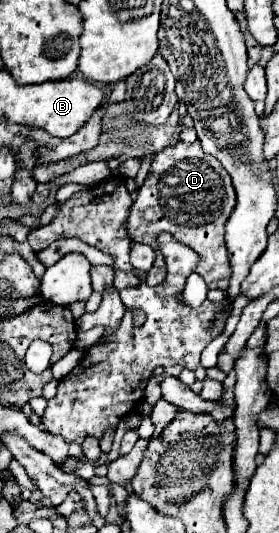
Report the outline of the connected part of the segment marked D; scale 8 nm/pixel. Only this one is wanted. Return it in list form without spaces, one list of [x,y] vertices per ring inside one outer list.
[[[177,142],[157,152],[151,160],[151,168],[143,188],[137,192],[137,198],[131,206],[127,230],[133,242],[149,244],[157,250],[153,268],[147,272],[147,284],[157,286],[165,278],[165,260],[157,244],[161,232],[169,232],[177,242],[197,248],[199,264],[197,274],[207,282],[209,288],[227,290],[231,278],[229,252],[225,246],[225,224],[235,208],[235,190],[231,176],[225,172],[221,162],[203,152],[199,142],[185,144]]]

